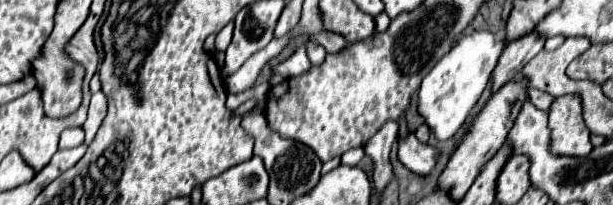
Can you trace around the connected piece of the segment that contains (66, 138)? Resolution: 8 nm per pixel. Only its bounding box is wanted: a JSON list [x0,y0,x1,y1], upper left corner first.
[59,127,85,148]

